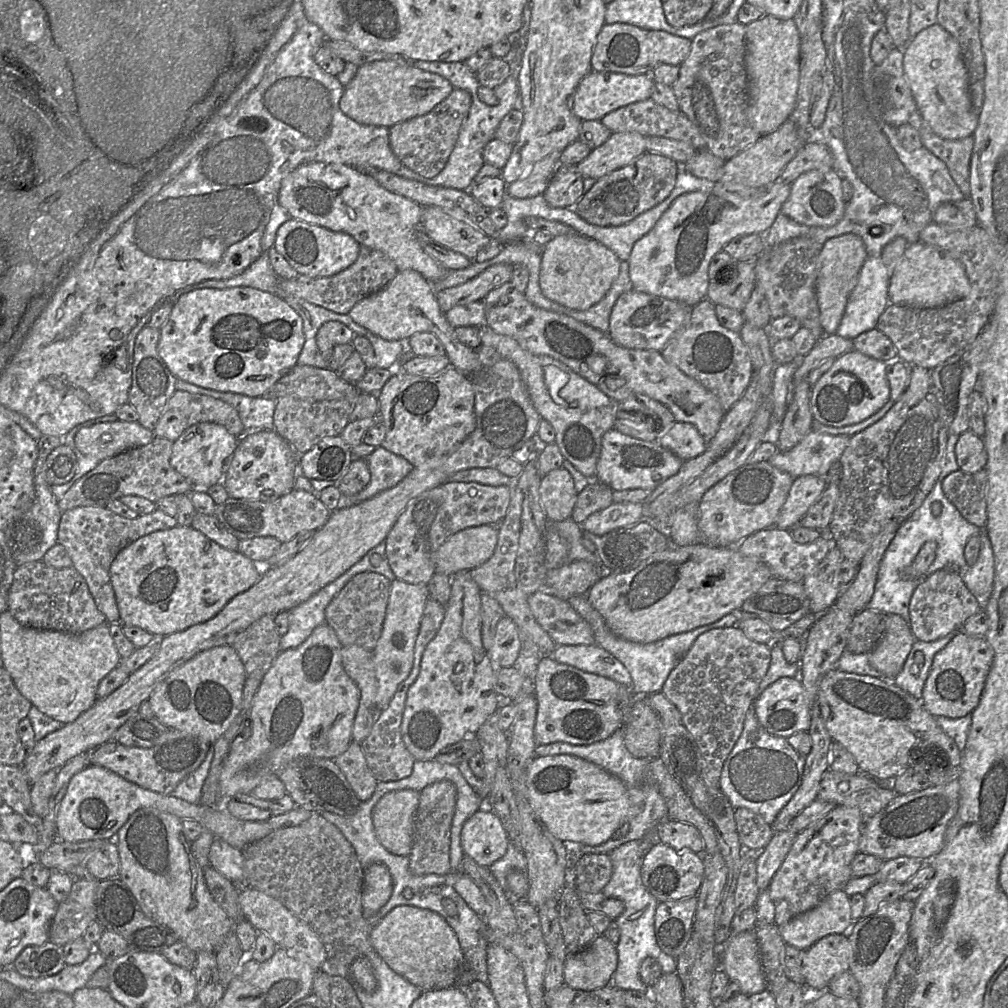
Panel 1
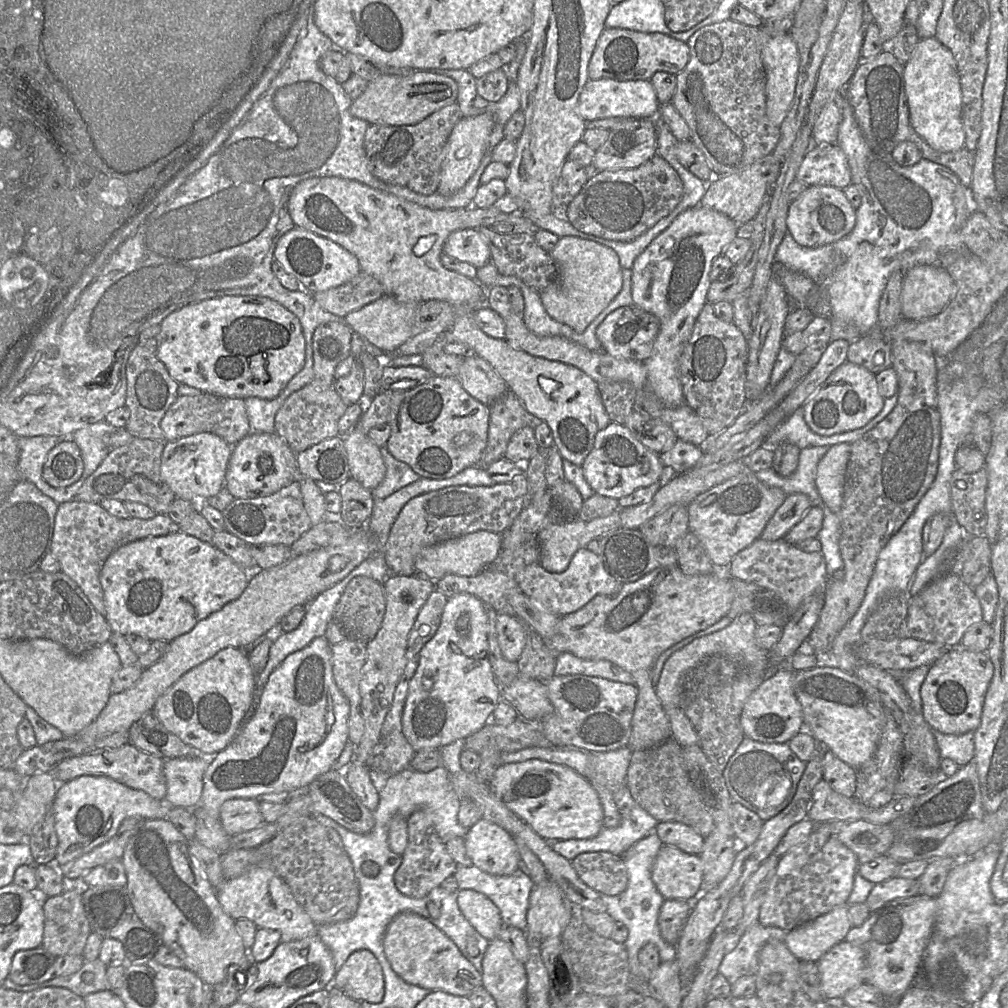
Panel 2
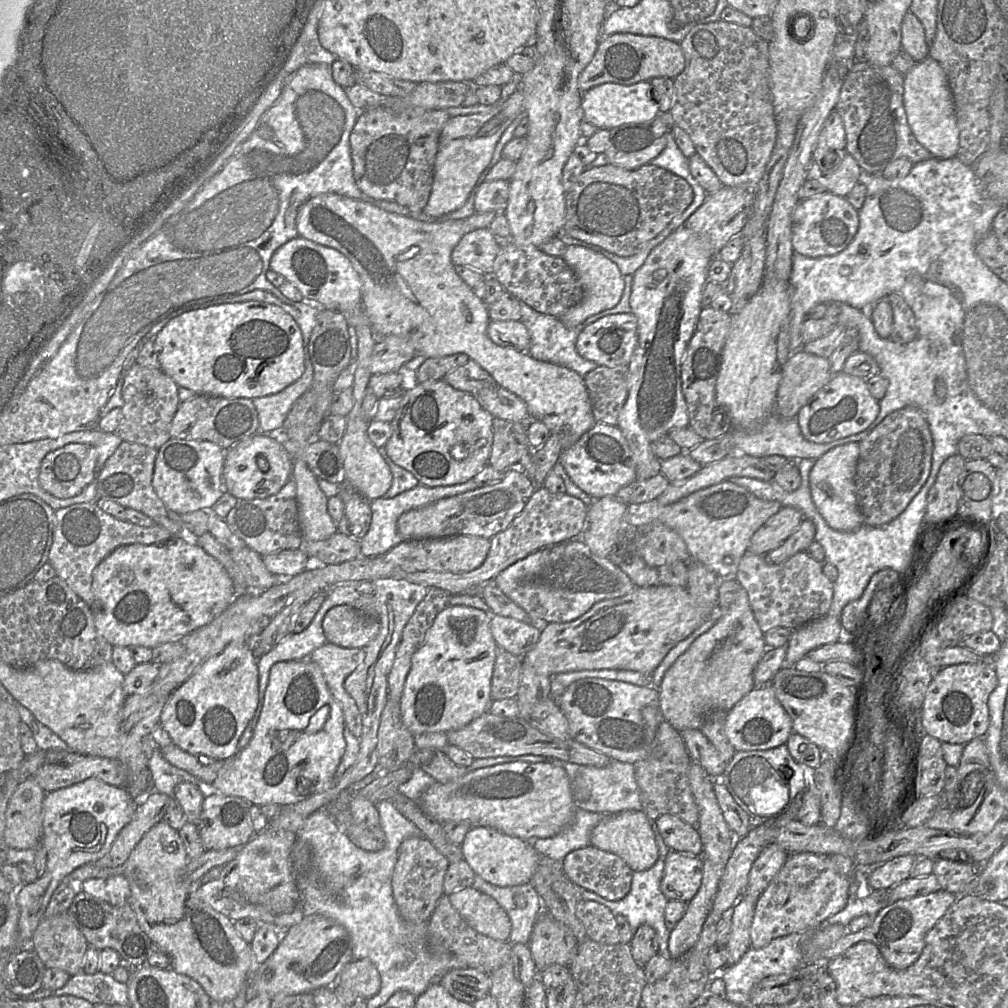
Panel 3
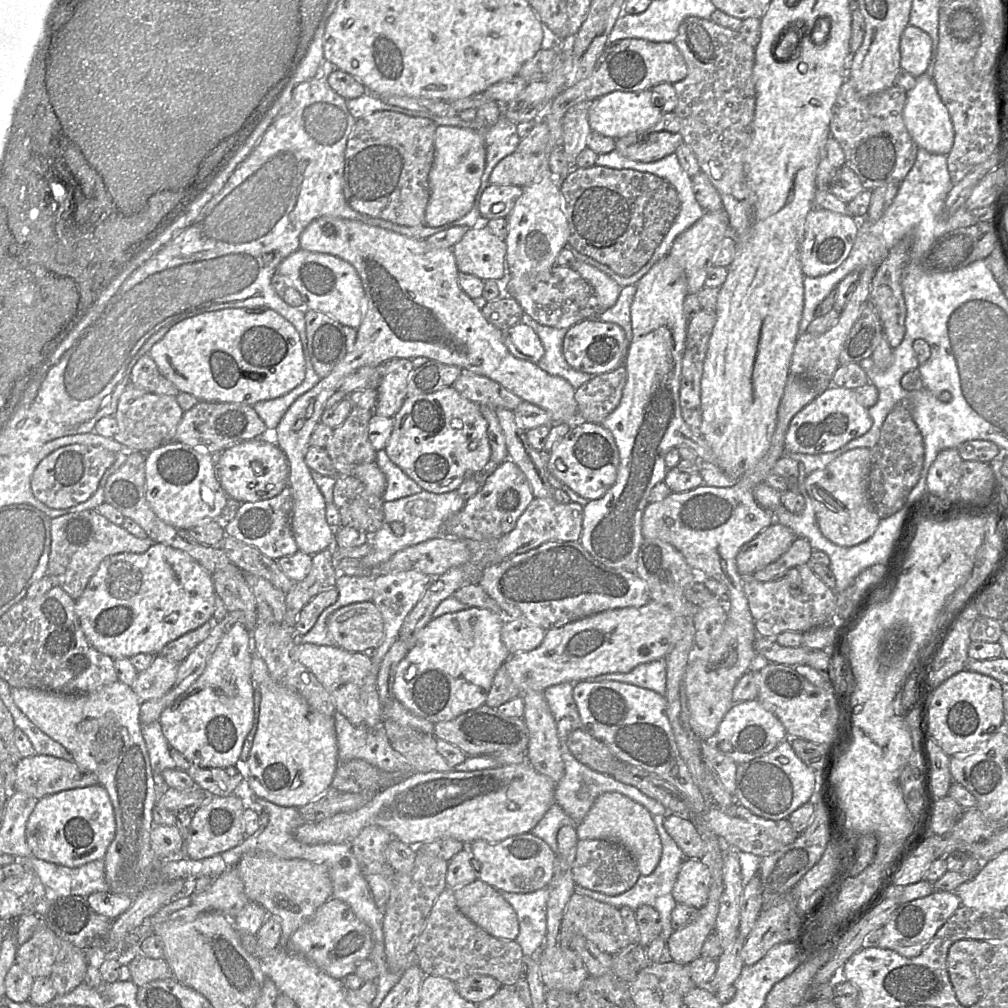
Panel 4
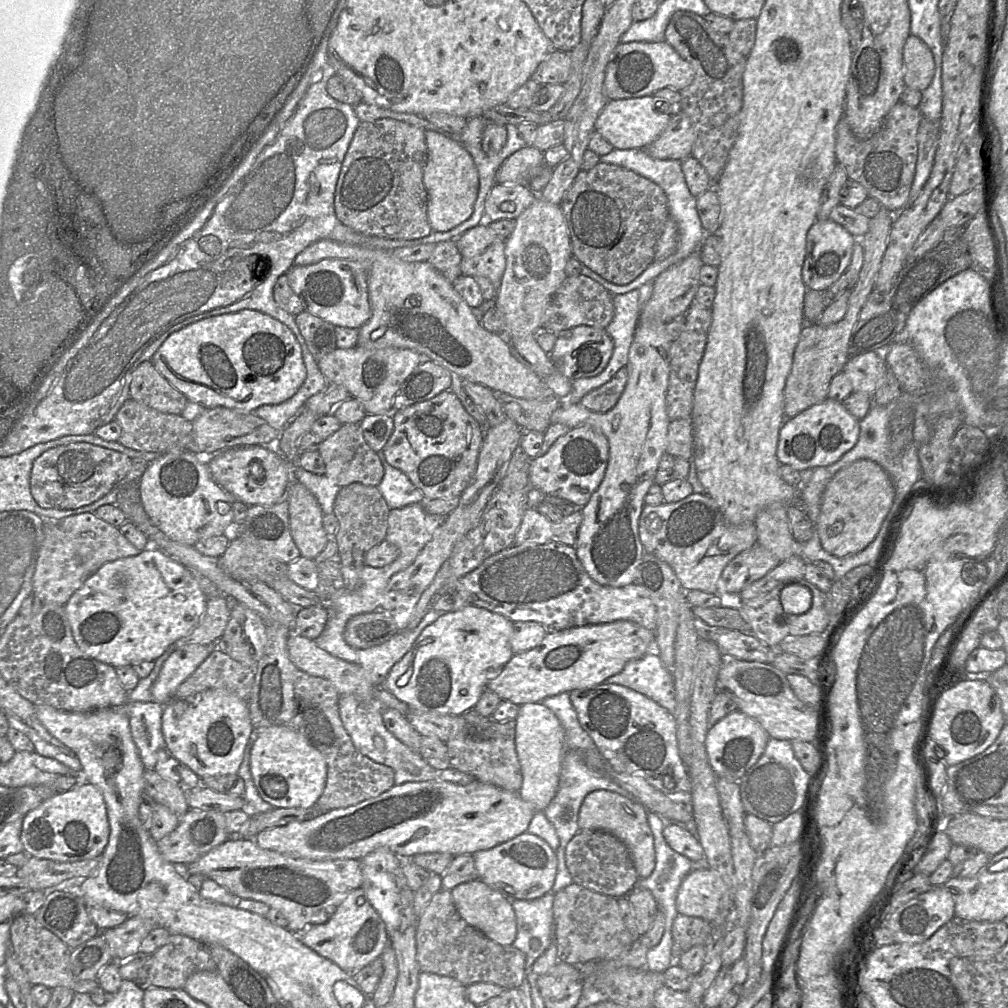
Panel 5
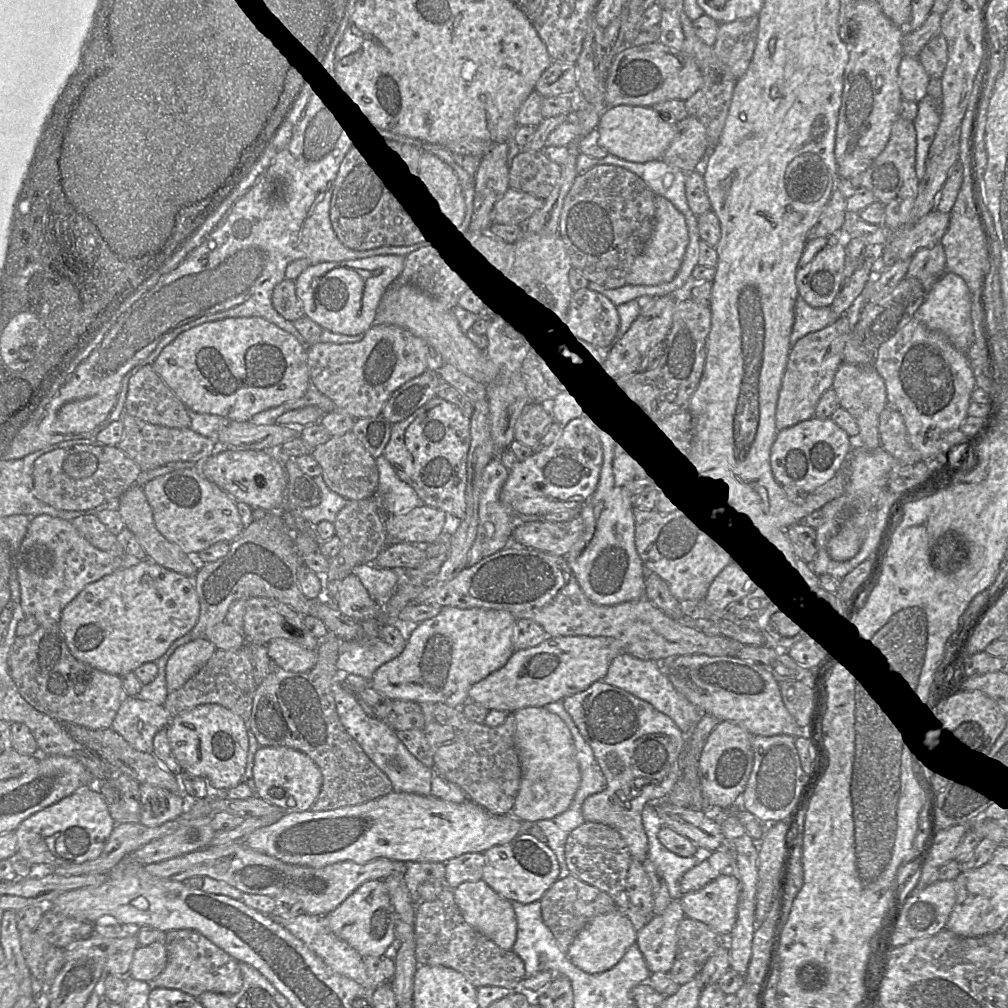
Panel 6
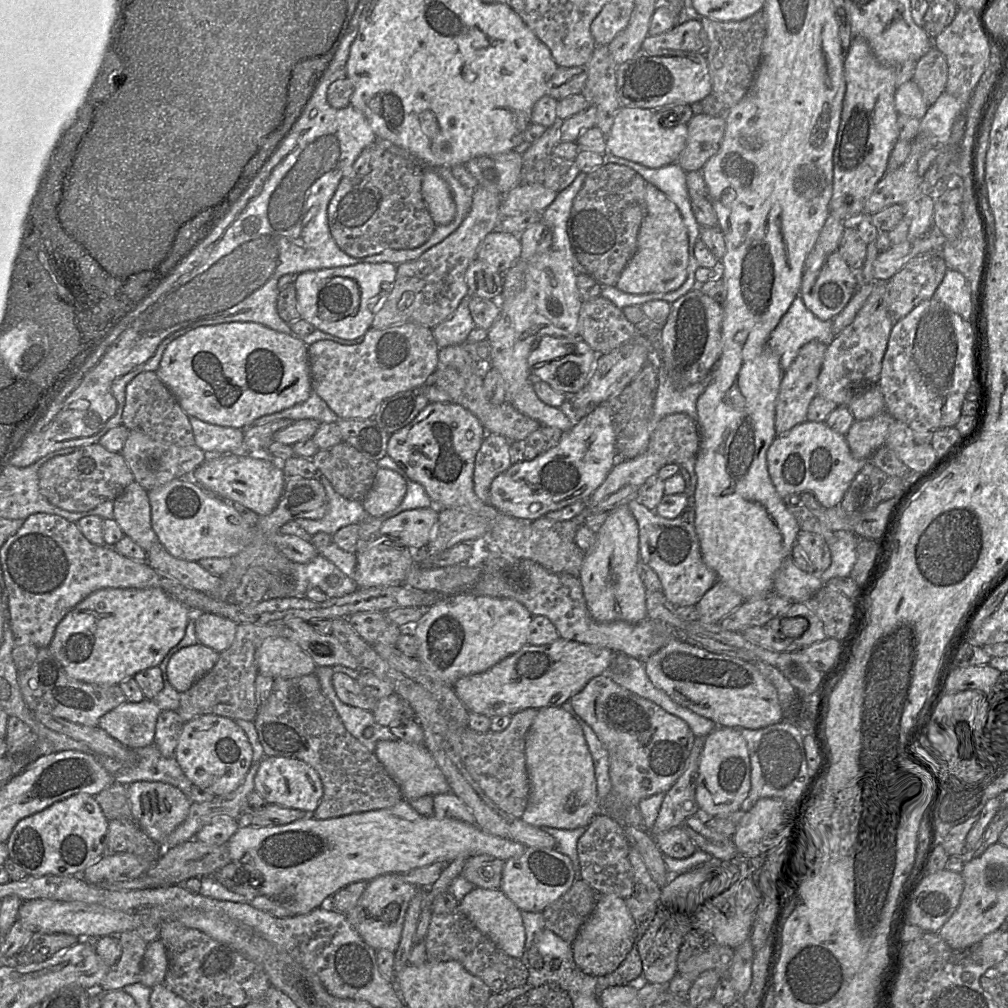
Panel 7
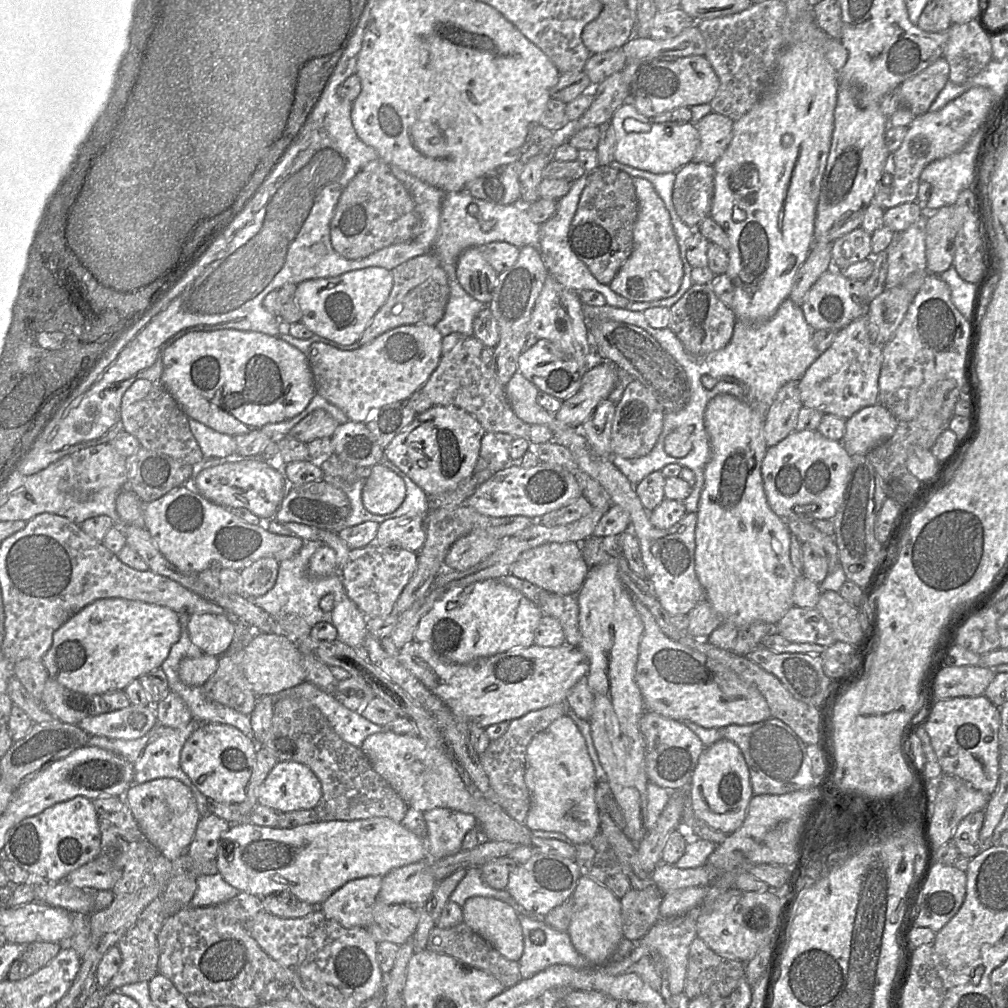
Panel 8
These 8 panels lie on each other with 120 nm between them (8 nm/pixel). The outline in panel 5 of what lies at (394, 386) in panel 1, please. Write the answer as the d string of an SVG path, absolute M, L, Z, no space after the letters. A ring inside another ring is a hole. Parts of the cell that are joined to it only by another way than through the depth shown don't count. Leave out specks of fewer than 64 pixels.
M450 389L443 391L429 400L394 410L393 422L393 432L382 449L387 462L401 470L423 492L427 500L460 497L476 472L484 433L459 398Z

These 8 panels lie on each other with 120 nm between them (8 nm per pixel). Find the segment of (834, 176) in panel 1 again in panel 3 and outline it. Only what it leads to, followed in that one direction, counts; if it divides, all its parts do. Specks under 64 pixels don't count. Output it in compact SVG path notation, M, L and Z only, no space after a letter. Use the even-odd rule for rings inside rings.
M825 191L822 194L802 199L797 204L792 214L792 248L794 252L810 258L832 256L843 251L850 244L858 228L858 211L845 197Z

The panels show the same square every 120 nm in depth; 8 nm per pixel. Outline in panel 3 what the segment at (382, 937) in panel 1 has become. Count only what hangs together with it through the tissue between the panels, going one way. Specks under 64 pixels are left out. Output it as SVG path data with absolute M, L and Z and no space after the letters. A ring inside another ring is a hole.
M465 967L447 971L439 982L453 997L473 1004L490 992L490 975Z

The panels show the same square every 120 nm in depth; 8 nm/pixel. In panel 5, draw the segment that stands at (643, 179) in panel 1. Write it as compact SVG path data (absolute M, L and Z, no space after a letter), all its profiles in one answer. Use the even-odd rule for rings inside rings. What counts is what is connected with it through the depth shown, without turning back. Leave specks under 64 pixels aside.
M600 162L588 171L580 171L560 203L569 230L572 256L611 283L631 283L654 262L657 242L670 217L667 203L667 196L659 185L624 167Z

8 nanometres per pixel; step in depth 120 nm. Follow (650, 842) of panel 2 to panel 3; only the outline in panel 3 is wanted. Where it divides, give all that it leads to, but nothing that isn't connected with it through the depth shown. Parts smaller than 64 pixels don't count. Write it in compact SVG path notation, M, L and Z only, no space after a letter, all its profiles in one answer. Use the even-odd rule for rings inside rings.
M650 820L650 822L651 822L651 827L654 832L655 839L658 845L659 856L656 863L651 868L644 871L633 872L633 878L632 878L632 883L631 883L631 888L629 893L624 898L617 901L610 901L589 890L580 890L579 897L585 900L598 902L605 905L612 911L614 916L623 915L628 920L630 928L633 931L633 934L638 929L638 927L643 924L647 924L651 926L656 931L656 934L657 934L658 943L659 943L658 953L661 956L663 956L663 958L669 959L671 958L671 956L668 949L668 942L669 942L671 930L669 930L666 927L665 921L664 921L665 908L669 900L660 890L660 883L663 876L665 860L671 850L665 844L658 830L656 821Z

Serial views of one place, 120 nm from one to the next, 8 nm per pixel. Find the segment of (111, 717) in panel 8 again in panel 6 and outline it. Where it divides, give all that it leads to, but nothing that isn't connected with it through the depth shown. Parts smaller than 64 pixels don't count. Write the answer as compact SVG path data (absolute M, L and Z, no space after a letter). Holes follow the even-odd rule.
M128 697L118 708L110 728L138 751L151 753L153 738L170 722L163 705Z

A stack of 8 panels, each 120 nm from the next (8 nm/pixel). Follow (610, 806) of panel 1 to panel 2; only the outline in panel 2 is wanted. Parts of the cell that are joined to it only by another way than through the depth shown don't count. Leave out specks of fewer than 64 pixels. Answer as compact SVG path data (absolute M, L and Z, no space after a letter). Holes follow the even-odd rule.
M539 759L505 764L496 770L490 788L546 841L590 839L604 827L603 808L596 790L588 779L570 767Z

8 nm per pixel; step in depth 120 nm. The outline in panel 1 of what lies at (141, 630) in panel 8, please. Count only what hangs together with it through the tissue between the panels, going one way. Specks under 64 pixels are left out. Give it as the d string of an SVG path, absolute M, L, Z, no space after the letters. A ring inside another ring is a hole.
M176 525L140 537L122 549L110 566L110 579L120 614L120 623L140 627L154 636L166 636L205 622L221 611L237 594L259 581L254 561L238 550L231 551L192 526Z

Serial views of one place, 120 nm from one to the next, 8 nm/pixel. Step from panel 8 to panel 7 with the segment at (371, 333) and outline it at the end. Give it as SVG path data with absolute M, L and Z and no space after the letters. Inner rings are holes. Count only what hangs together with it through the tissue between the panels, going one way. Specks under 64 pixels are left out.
M477 186L470 212L455 232L418 259L396 265L395 282L377 308L371 328L385 329L400 324L418 324L432 329L446 320L469 293L465 280L467 268L477 258L479 245L486 235L498 228L503 197Z

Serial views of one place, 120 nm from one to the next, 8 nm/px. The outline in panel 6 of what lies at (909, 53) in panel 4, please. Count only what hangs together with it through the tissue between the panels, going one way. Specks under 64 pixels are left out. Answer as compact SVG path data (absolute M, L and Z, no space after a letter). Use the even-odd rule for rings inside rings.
M903 55L898 76L902 99L919 103L927 95L930 76L918 56Z

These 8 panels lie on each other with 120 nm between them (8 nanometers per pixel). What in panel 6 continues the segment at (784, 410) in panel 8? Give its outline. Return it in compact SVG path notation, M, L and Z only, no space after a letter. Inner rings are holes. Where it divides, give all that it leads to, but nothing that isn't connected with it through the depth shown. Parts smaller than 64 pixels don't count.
M841 315L827 327L800 338L791 348L776 407L777 432L814 416L823 393L832 388L839 366L843 362L843 351L851 337L847 315Z

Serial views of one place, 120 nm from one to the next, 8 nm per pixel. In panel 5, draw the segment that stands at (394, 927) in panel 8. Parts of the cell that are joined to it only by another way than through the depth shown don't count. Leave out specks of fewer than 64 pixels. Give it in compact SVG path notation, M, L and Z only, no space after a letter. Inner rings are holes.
M362 888L348 893L336 908L326 914L329 914L329 917L325 922L314 925L307 923L295 935L304 945L346 972L353 973L363 966L369 965L380 957L389 944L385 924L369 903Z

